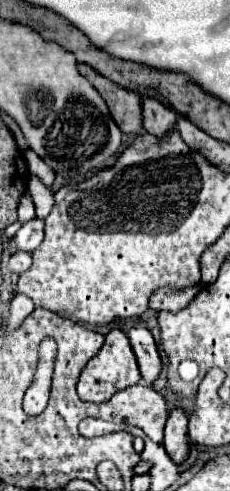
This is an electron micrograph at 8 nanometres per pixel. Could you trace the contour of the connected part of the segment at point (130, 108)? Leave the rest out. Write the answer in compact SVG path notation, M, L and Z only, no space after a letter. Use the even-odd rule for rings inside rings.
M79 62L79 72L95 86L95 90L103 96L115 124L125 134L139 134L143 130L141 120L141 96L137 92L129 92L119 84L113 84L109 78L101 76L97 70Z

